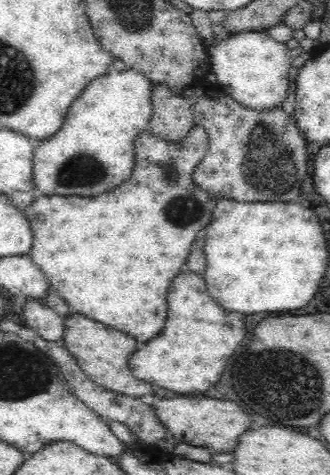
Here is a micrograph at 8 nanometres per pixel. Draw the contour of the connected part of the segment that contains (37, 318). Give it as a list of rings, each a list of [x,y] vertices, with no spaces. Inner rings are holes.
[[[27,299],[24,306],[25,326],[35,330],[45,340],[61,343],[65,330],[64,318],[47,307],[45,301]]]

